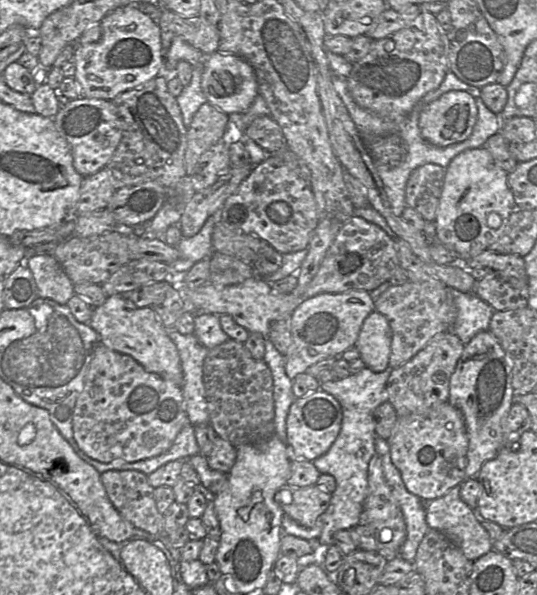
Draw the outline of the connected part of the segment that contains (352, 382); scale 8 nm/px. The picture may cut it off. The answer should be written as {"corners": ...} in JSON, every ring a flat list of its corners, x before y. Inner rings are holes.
{"corners":[[389,365,382,372,373,372,365,367,347,378,321,383,321,389,334,396,342,408,340,432,326,453,315,459,314,466,321,474,330,474,336,480,336,489,331,493,327,510,318,518,322,520,319,542,333,544,333,534,342,529,350,530,360,522,363,502,368,490,368,466,375,452,374,410,388,401,387,380,393,368]]}

